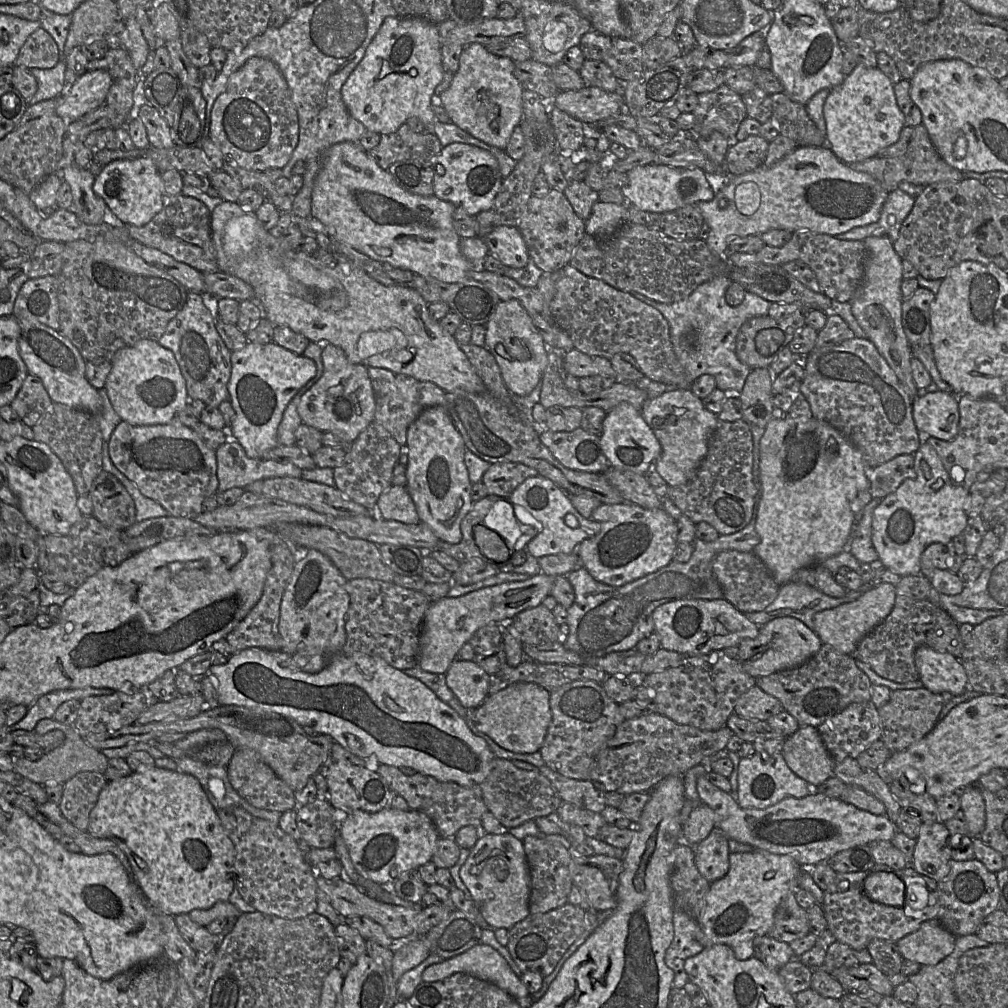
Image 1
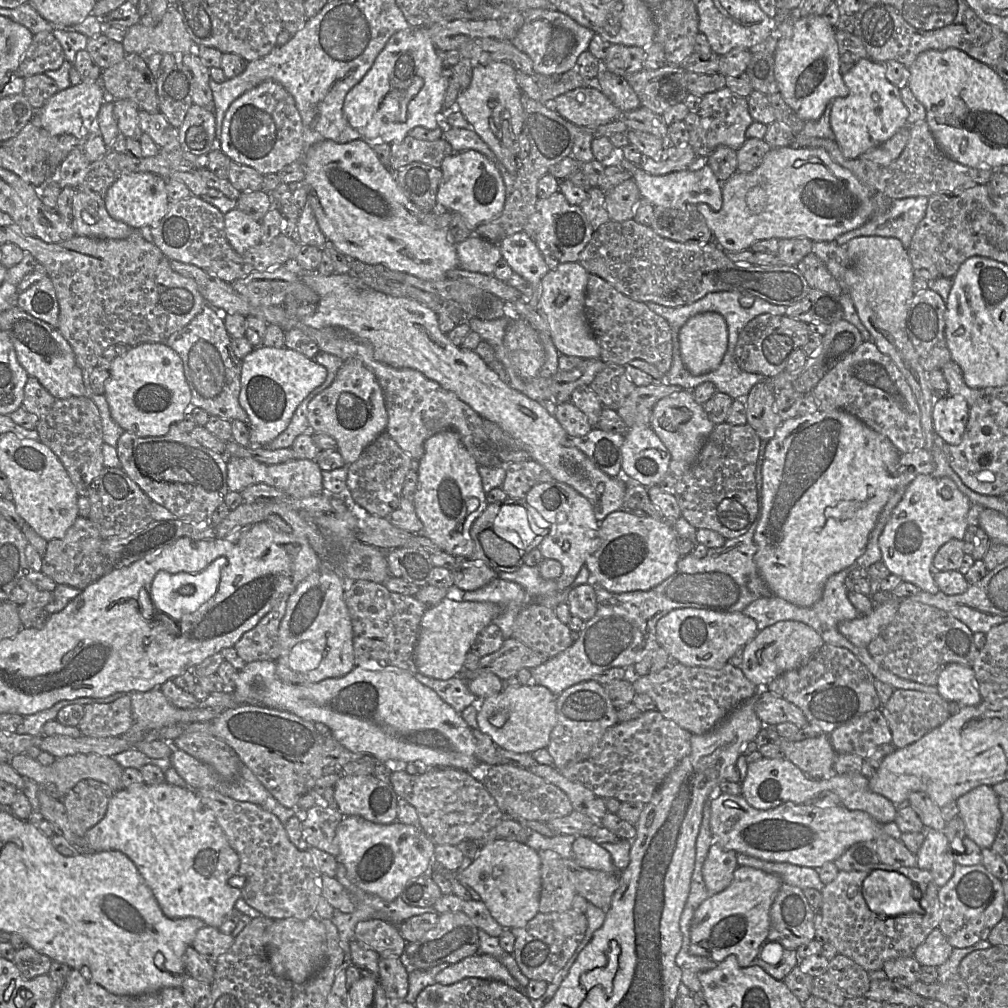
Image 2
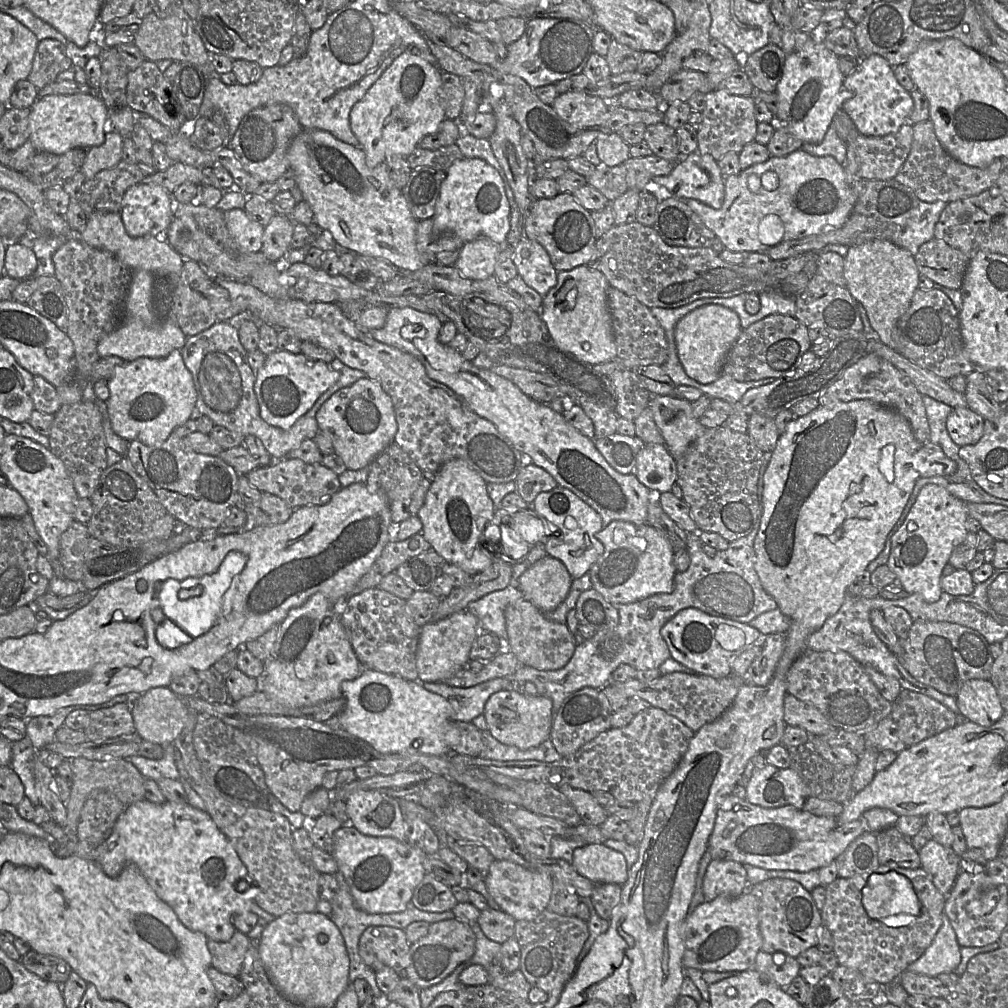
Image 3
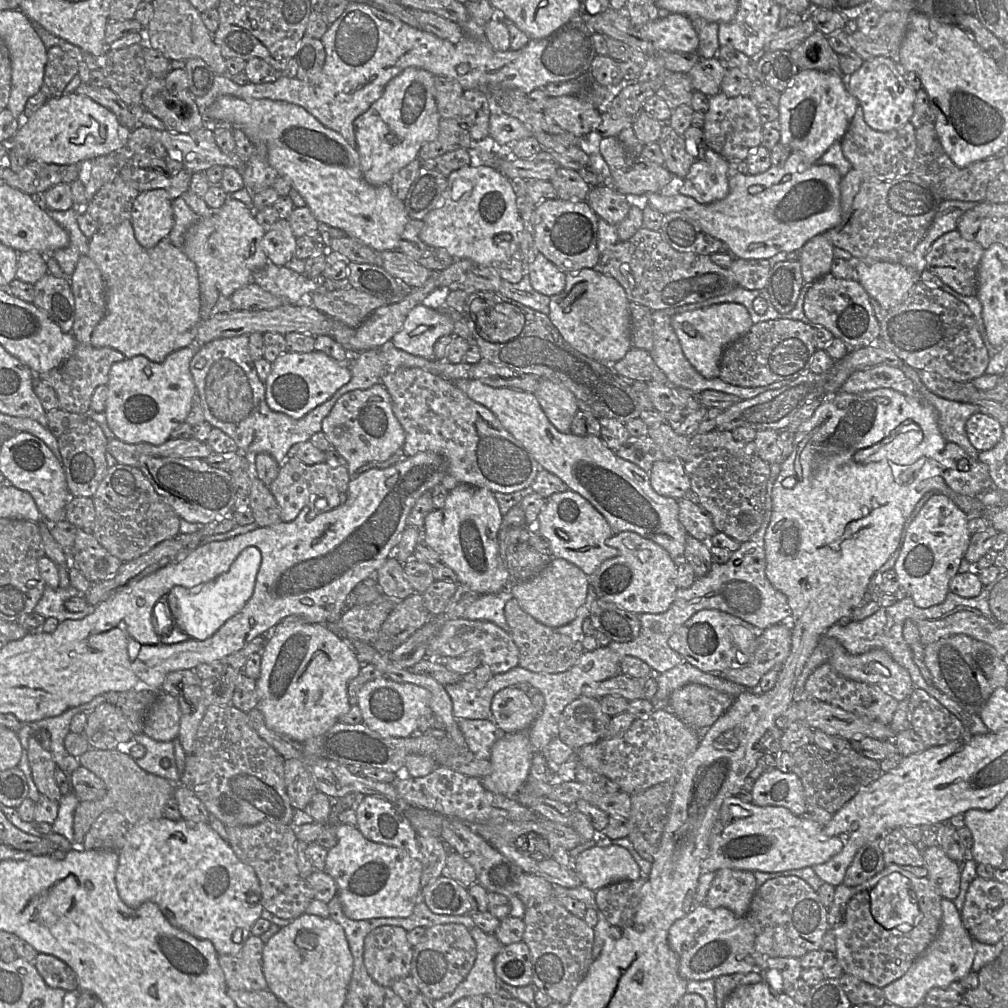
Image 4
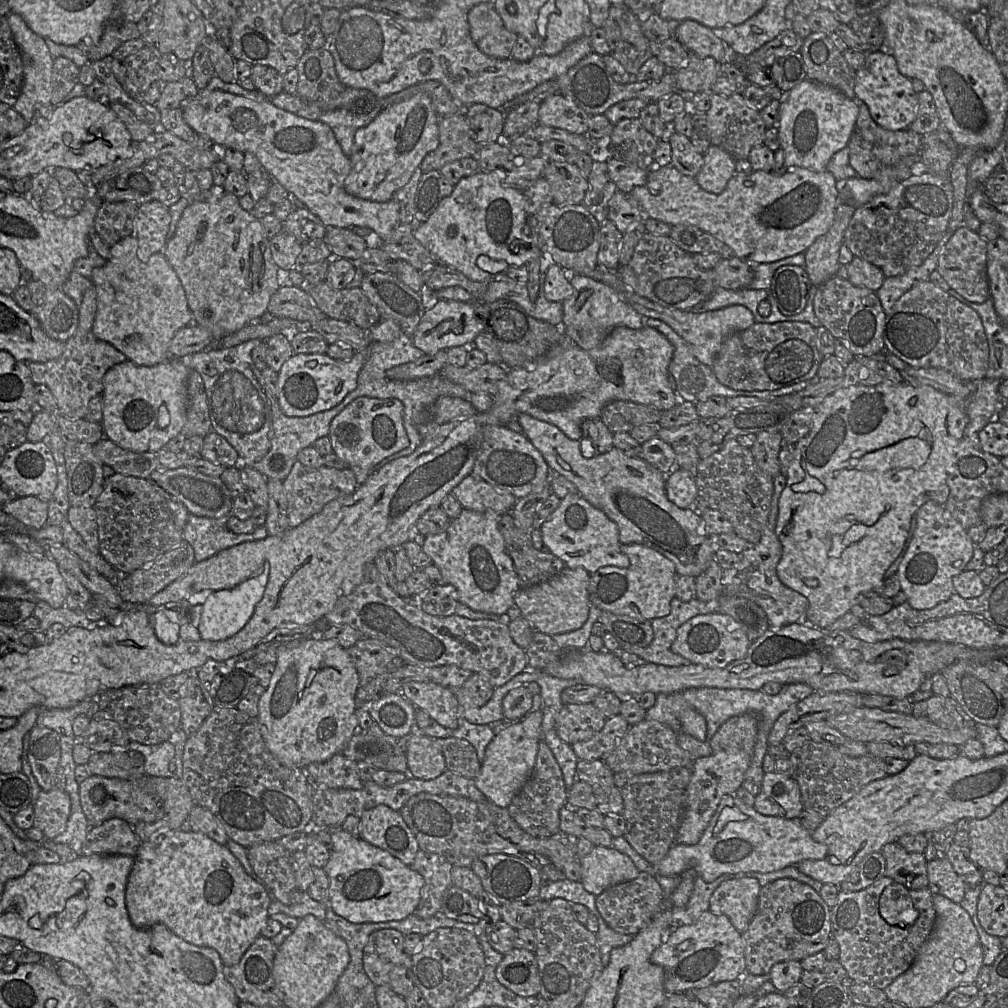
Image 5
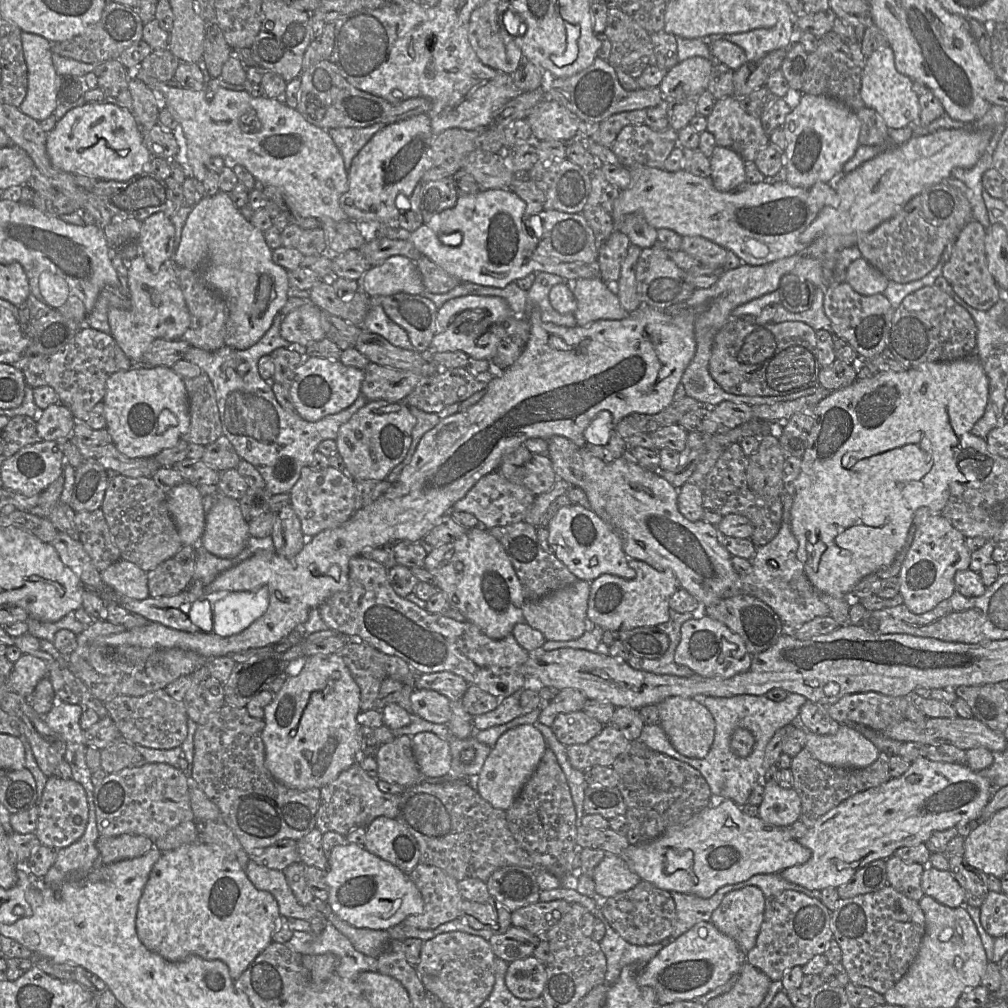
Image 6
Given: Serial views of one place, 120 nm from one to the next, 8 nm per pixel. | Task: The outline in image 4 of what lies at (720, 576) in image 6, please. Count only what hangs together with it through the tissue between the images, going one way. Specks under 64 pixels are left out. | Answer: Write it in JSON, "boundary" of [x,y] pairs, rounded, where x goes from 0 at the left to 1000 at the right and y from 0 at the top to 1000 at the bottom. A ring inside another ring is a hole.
{"boundary":[[[454,376],[449,379],[465,395],[487,407],[529,454],[543,467],[555,473],[565,486],[583,496],[602,516],[608,530],[626,527],[645,535],[659,544],[670,559],[680,558],[682,527],[674,516],[673,496],[653,490],[645,480],[644,469],[611,451],[593,433],[570,432],[556,429],[544,416],[534,396],[527,389],[508,385],[489,385],[472,376]]]}

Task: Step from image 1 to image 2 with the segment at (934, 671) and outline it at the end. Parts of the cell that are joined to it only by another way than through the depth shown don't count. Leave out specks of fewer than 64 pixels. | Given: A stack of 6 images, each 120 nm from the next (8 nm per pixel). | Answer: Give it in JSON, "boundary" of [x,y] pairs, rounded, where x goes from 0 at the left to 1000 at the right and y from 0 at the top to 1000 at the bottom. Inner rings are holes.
{"boundary":[[[938,660],[931,671],[929,682],[931,688],[938,695],[950,696],[953,701],[969,700],[975,695],[966,666],[958,660]]]}

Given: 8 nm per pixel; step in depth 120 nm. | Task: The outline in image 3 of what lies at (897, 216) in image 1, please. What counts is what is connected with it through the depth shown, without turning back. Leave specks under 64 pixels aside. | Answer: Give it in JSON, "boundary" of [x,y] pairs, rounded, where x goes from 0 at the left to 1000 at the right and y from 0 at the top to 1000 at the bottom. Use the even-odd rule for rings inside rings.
{"boundary":[[[914,199],[899,222],[884,234],[884,240],[909,253],[915,242],[927,237],[928,223],[938,203],[936,199]]]}

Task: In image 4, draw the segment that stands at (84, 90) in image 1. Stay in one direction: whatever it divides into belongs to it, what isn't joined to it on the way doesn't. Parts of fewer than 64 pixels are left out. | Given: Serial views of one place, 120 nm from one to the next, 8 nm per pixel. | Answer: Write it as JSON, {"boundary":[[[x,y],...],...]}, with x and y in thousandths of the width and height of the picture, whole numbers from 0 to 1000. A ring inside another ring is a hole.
{"boundary":[[[75,91],[49,97],[29,117],[22,112],[17,120],[20,127],[8,139],[9,146],[20,148],[29,159],[59,164],[78,163],[109,153],[122,146],[129,134],[129,130],[119,124],[113,112]]]}

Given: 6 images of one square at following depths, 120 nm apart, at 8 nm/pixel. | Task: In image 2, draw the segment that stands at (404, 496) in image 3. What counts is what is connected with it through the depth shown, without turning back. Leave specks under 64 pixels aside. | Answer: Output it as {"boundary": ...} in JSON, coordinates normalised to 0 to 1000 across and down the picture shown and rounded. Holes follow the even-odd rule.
{"boundary":[[[381,428],[360,446],[354,457],[344,461],[344,465],[348,497],[367,510],[384,514],[395,504],[400,493],[400,481],[409,465],[409,454]]]}

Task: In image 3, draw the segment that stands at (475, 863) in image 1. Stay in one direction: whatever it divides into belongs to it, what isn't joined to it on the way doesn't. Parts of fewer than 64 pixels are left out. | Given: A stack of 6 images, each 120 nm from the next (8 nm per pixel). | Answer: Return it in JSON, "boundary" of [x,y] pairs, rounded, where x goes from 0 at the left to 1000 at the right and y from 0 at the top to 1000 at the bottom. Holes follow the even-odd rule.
{"boundary":[[[491,852],[480,875],[496,903],[512,914],[531,912],[542,902],[548,886],[548,871],[544,867],[522,862],[505,853]]]}

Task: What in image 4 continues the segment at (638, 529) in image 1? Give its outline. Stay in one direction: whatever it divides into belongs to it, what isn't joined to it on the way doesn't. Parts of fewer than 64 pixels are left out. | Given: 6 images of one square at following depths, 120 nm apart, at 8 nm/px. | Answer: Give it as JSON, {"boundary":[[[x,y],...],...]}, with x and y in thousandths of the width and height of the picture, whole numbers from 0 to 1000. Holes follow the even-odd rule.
{"boundary":[[[626,527],[608,530],[601,539],[611,544],[614,550],[600,556],[590,568],[584,571],[592,592],[632,610],[661,607],[673,584],[673,560],[664,549],[647,536]]]}

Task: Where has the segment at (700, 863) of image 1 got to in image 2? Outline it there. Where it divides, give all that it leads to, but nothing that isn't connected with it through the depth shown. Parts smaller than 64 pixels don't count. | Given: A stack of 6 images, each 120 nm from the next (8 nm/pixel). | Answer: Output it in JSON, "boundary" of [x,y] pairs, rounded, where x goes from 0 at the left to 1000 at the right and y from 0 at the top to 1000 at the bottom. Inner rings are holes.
{"boundary":[[[708,835],[697,857],[697,873],[703,887],[710,887],[720,882],[727,873],[729,862],[733,859],[731,846],[720,843]]]}

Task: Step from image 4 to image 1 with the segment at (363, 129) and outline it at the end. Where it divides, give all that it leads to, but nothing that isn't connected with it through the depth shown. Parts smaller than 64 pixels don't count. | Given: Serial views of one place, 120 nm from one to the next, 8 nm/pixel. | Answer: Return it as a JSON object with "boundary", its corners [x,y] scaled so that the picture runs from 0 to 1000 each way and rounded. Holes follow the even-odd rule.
{"boundary":[[[384,17],[362,55],[338,87],[348,115],[376,134],[392,131],[403,119],[415,117],[425,131],[433,121],[429,95],[439,78],[435,24],[417,18]]]}

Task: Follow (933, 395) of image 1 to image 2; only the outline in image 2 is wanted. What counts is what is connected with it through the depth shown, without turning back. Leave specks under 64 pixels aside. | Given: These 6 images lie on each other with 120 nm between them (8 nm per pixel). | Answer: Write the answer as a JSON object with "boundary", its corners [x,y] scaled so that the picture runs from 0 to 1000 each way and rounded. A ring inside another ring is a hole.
{"boundary":[[[929,390],[925,407],[926,425],[938,439],[950,441],[958,426],[962,402],[953,393],[937,391]]]}

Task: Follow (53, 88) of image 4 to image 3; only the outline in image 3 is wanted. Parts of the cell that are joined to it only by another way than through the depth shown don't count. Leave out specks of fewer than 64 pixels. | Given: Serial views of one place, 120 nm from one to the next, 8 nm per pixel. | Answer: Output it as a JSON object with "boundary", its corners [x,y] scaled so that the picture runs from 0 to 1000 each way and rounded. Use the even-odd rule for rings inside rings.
{"boundary":[[[43,39],[38,42],[27,79],[39,89],[56,80],[58,73],[70,65],[63,44],[54,39]]]}

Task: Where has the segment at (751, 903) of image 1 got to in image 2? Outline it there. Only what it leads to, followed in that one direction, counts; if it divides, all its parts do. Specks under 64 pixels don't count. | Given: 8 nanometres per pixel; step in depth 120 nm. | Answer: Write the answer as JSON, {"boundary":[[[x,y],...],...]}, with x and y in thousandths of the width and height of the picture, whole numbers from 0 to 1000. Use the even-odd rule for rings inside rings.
{"boundary":[[[732,859],[725,877],[717,884],[704,887],[690,902],[685,921],[685,945],[701,949],[710,955],[729,947],[735,959],[748,956],[752,945],[761,934],[764,921],[764,901],[777,877],[776,872],[765,866],[743,859]]]}

